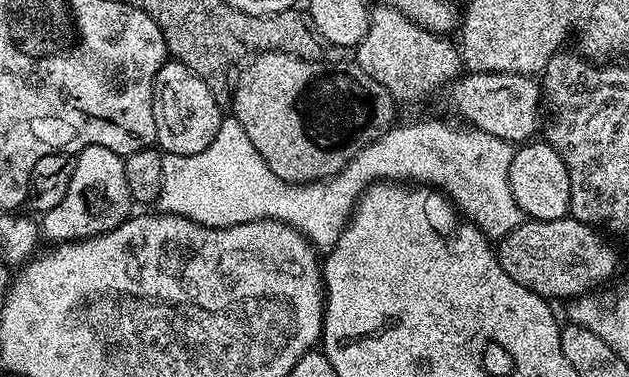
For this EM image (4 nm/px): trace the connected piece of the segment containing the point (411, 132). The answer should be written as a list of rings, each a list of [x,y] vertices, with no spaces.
[[[233,118],[223,119],[216,138],[200,150],[200,154],[181,156],[171,152],[163,155],[164,178],[160,182],[160,194],[156,201],[159,212],[171,212],[183,216],[206,228],[227,228],[253,220],[279,220],[290,224],[302,233],[315,249],[329,250],[336,246],[340,234],[346,229],[354,205],[367,188],[376,182],[409,182],[414,186],[429,186],[446,193],[459,213],[486,235],[487,238],[501,238],[524,220],[522,211],[512,198],[512,186],[508,186],[508,170],[512,166],[516,148],[509,140],[501,140],[492,134],[482,132],[473,126],[453,128],[442,120],[416,120],[412,124],[395,123],[380,138],[376,138],[364,150],[360,150],[335,176],[326,180],[313,180],[310,184],[284,182],[260,158],[256,146],[248,142],[244,126]]]

